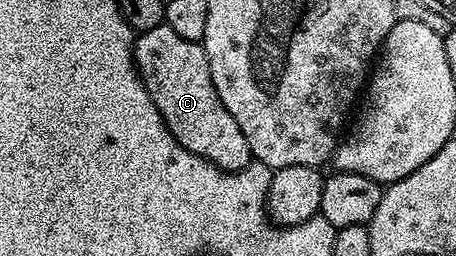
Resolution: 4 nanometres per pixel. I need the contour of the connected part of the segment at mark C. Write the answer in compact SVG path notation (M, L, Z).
M165 22L158 24L156 28L136 35L135 67L165 126L185 150L216 164L223 172L239 172L252 163L249 142L245 142L241 126L233 122L233 114L229 114L221 98L217 98L209 74L209 58L200 41L181 38L181 34Z

